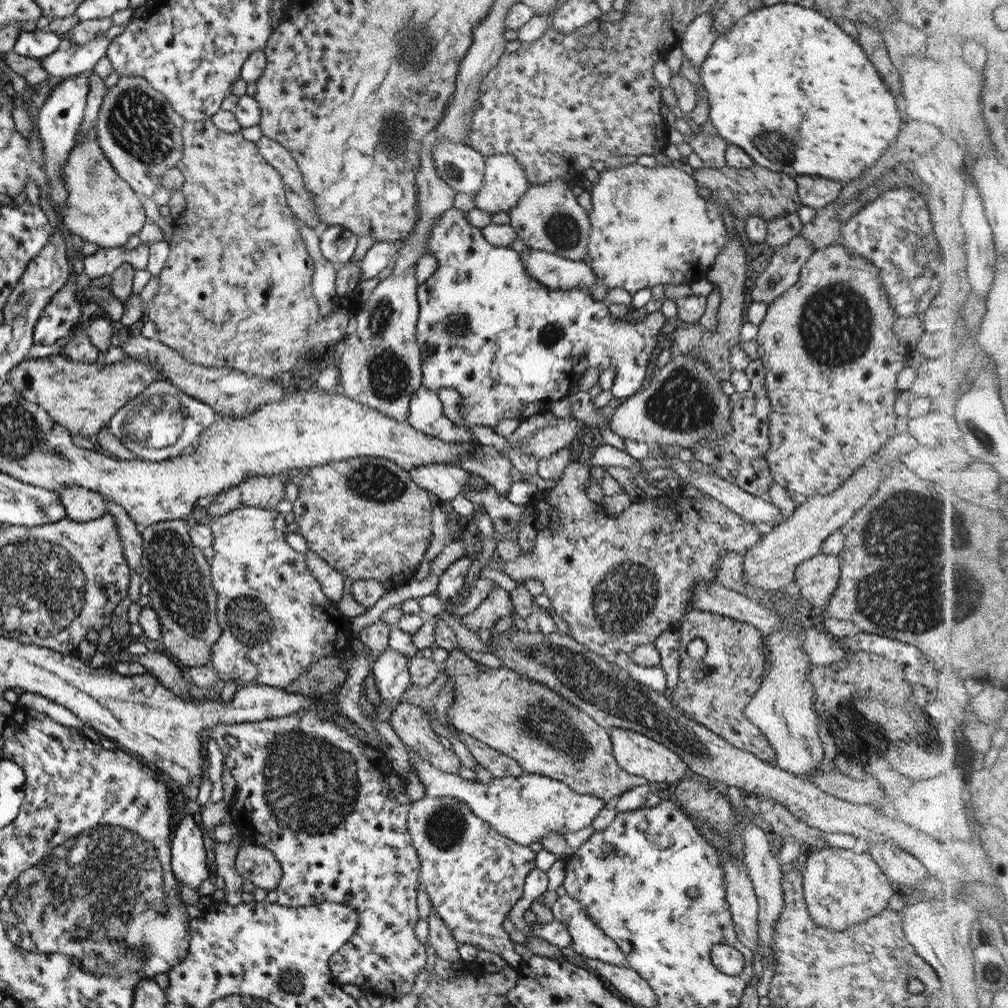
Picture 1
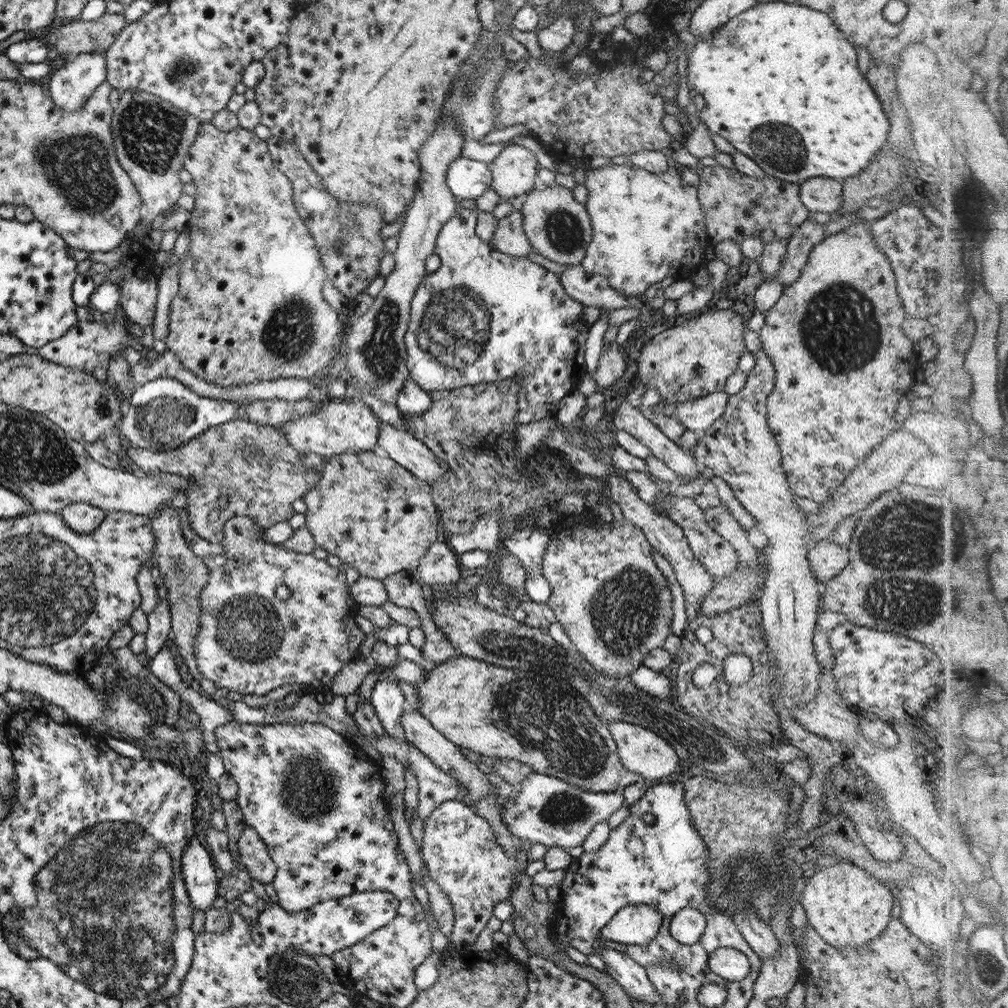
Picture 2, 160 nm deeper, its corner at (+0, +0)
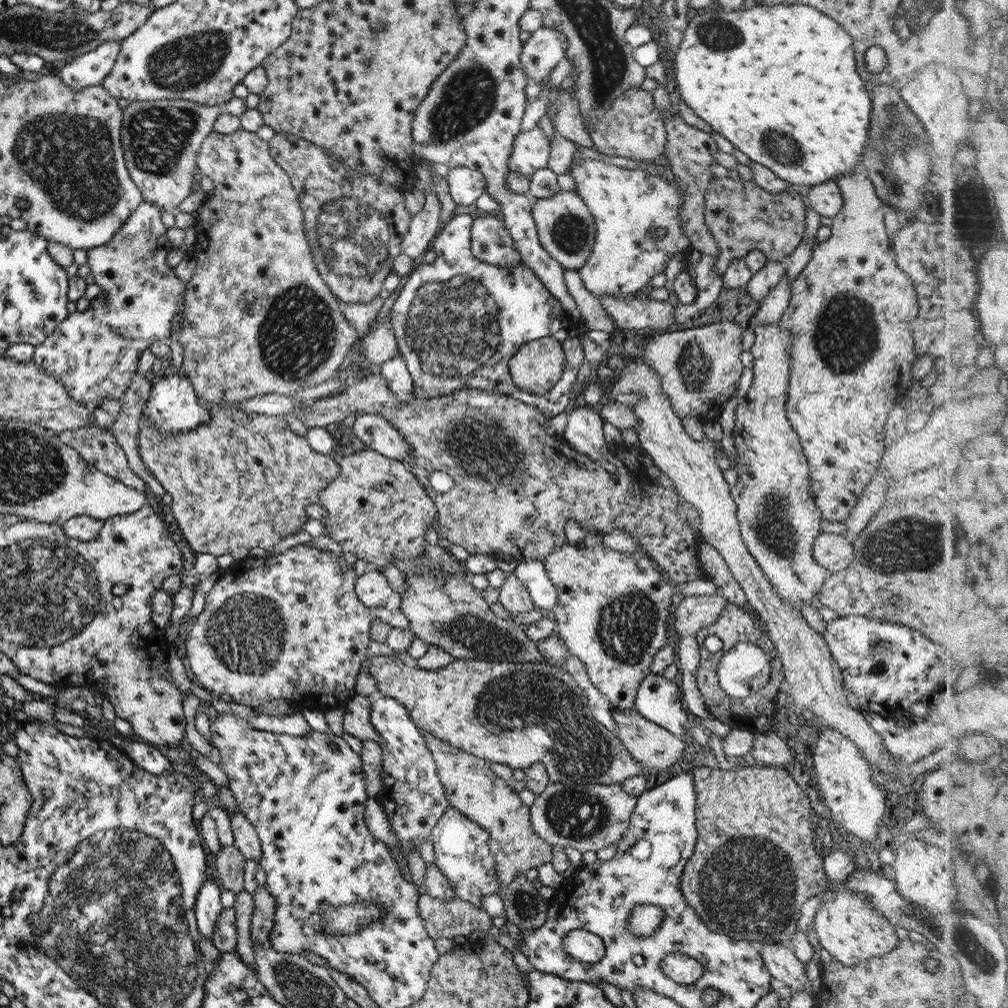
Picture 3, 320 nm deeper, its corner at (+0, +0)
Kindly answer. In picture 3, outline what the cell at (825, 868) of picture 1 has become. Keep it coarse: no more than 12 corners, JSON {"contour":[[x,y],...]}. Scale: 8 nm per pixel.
{"contour":[[837,887],[809,930],[843,966],[891,952],[893,927]]}

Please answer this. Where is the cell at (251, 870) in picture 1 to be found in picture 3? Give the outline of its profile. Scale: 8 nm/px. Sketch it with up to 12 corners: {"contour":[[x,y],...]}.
{"contour":[[237,809],[228,814],[234,844],[257,863],[261,844],[254,826]]}

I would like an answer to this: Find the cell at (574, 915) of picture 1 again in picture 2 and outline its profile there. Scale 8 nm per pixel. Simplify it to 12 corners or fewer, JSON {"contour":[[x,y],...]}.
{"contour":[[604,946],[595,954],[628,998],[665,1006],[645,969]]}

